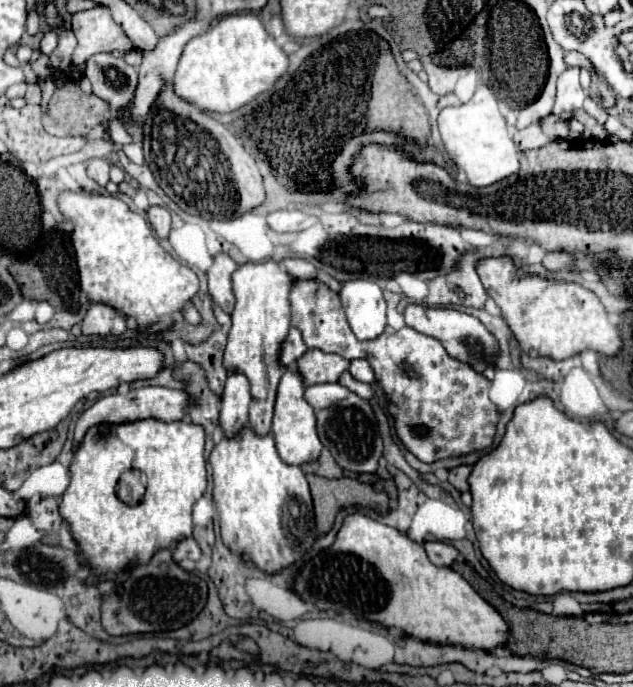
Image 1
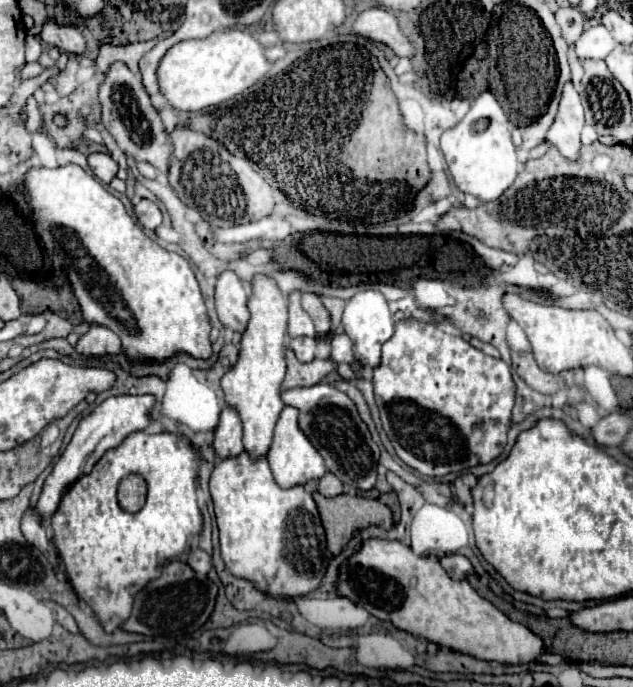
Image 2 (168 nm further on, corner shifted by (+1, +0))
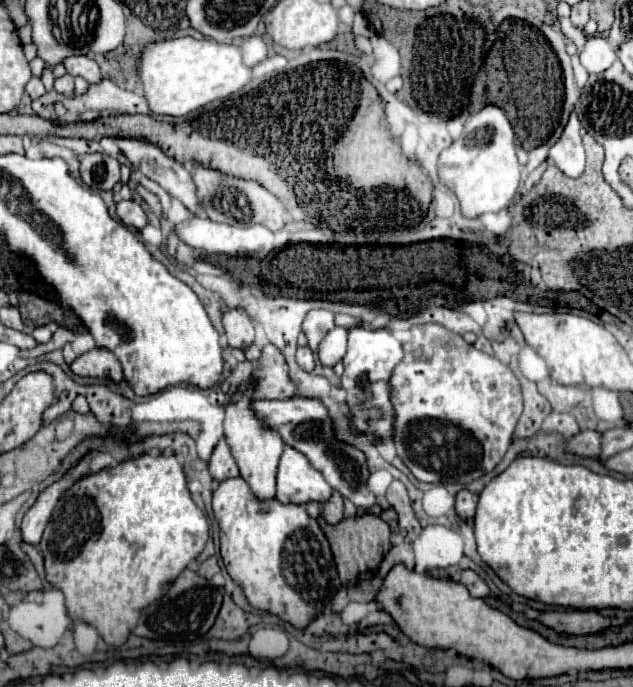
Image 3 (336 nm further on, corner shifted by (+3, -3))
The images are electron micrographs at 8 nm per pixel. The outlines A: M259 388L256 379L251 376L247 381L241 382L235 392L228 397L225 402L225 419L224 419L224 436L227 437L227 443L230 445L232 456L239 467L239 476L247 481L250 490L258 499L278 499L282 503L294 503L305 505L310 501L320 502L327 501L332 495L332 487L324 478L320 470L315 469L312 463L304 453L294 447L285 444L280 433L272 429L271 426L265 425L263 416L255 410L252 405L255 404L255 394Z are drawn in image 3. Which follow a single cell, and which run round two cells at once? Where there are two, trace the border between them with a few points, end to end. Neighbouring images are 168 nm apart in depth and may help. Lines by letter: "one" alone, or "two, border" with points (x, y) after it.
A: two, border (285, 444), (276, 467), (275, 497)

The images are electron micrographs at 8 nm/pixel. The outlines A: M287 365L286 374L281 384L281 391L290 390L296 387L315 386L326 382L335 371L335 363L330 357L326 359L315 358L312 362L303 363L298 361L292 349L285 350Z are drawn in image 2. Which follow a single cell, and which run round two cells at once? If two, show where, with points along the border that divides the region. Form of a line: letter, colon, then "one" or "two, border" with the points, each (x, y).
A: one

